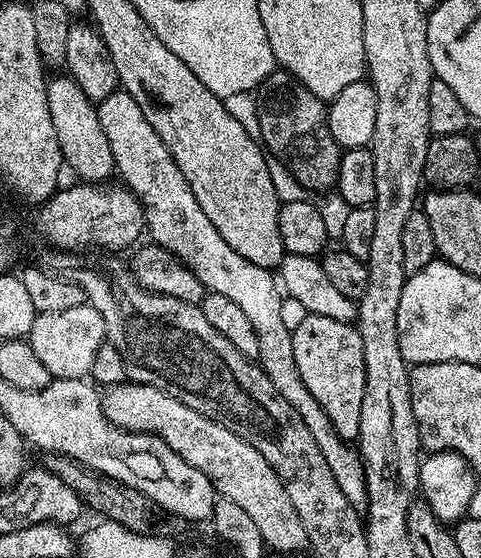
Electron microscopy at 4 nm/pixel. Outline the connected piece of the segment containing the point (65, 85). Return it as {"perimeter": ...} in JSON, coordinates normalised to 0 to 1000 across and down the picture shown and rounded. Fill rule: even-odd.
{"perimeter":[[[143,134],[108,136],[98,149],[98,183],[102,206],[110,213],[110,228],[119,235],[119,256],[131,272],[131,285],[141,305],[158,310],[173,328],[214,328],[229,310],[241,308],[235,271],[227,263],[227,249],[218,249],[218,235],[206,219],[206,199],[200,183],[181,176],[177,163],[160,156],[160,149]]]}

